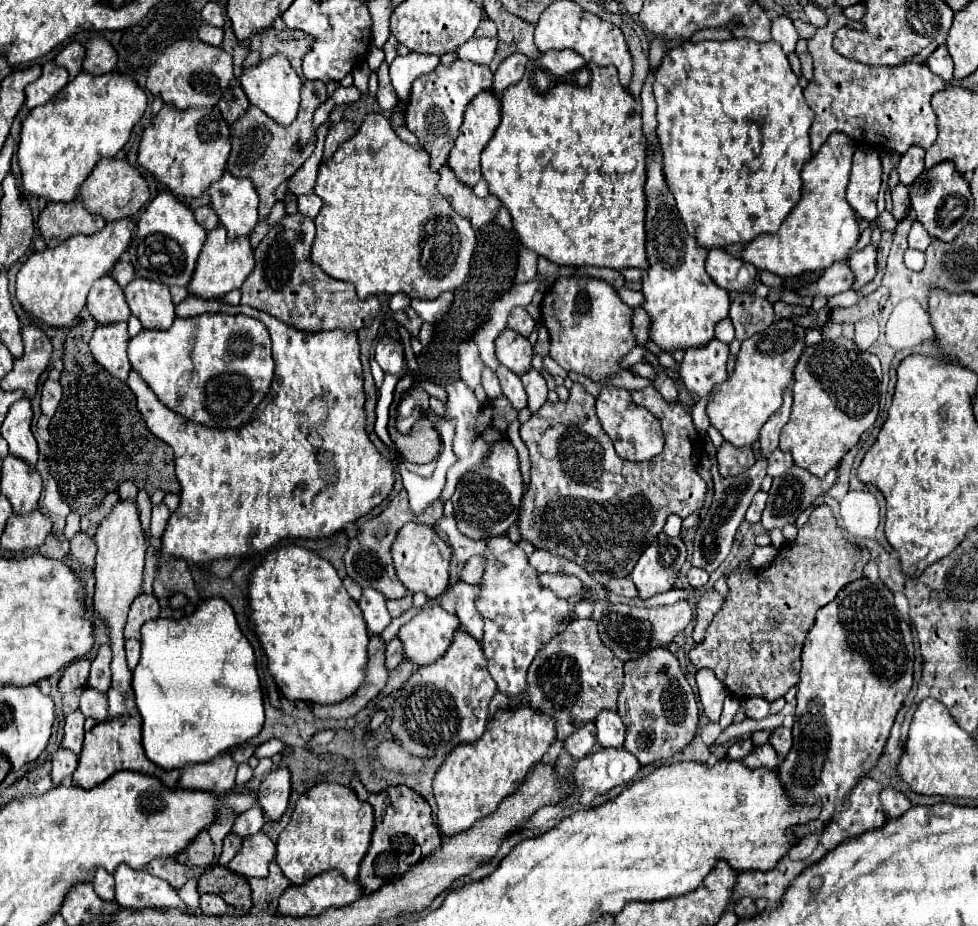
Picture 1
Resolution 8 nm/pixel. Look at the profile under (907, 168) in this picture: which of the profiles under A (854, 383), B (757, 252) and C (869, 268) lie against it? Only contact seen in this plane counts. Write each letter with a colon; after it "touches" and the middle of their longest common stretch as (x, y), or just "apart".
A: apart
B: apart
C: apart

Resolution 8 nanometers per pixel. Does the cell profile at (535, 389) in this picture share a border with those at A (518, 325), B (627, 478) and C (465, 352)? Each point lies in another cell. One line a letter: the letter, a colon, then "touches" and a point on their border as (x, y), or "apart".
A: apart
B: touches (540, 406)
C: apart

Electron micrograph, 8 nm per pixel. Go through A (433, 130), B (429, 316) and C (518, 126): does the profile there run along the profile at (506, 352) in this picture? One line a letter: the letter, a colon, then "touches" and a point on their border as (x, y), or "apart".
A: apart
B: apart
C: apart

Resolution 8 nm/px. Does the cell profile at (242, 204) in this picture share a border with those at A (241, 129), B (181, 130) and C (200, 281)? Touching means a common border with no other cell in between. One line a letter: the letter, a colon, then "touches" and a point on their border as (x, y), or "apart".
A: touches (253, 188)
B: touches (216, 180)
C: touches (230, 238)

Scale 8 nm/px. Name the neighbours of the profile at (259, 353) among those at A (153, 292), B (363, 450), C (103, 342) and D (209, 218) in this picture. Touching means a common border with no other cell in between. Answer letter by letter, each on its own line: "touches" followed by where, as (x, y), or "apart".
A: touches (160, 329)
B: touches (200, 422)
C: touches (127, 353)
D: apart

